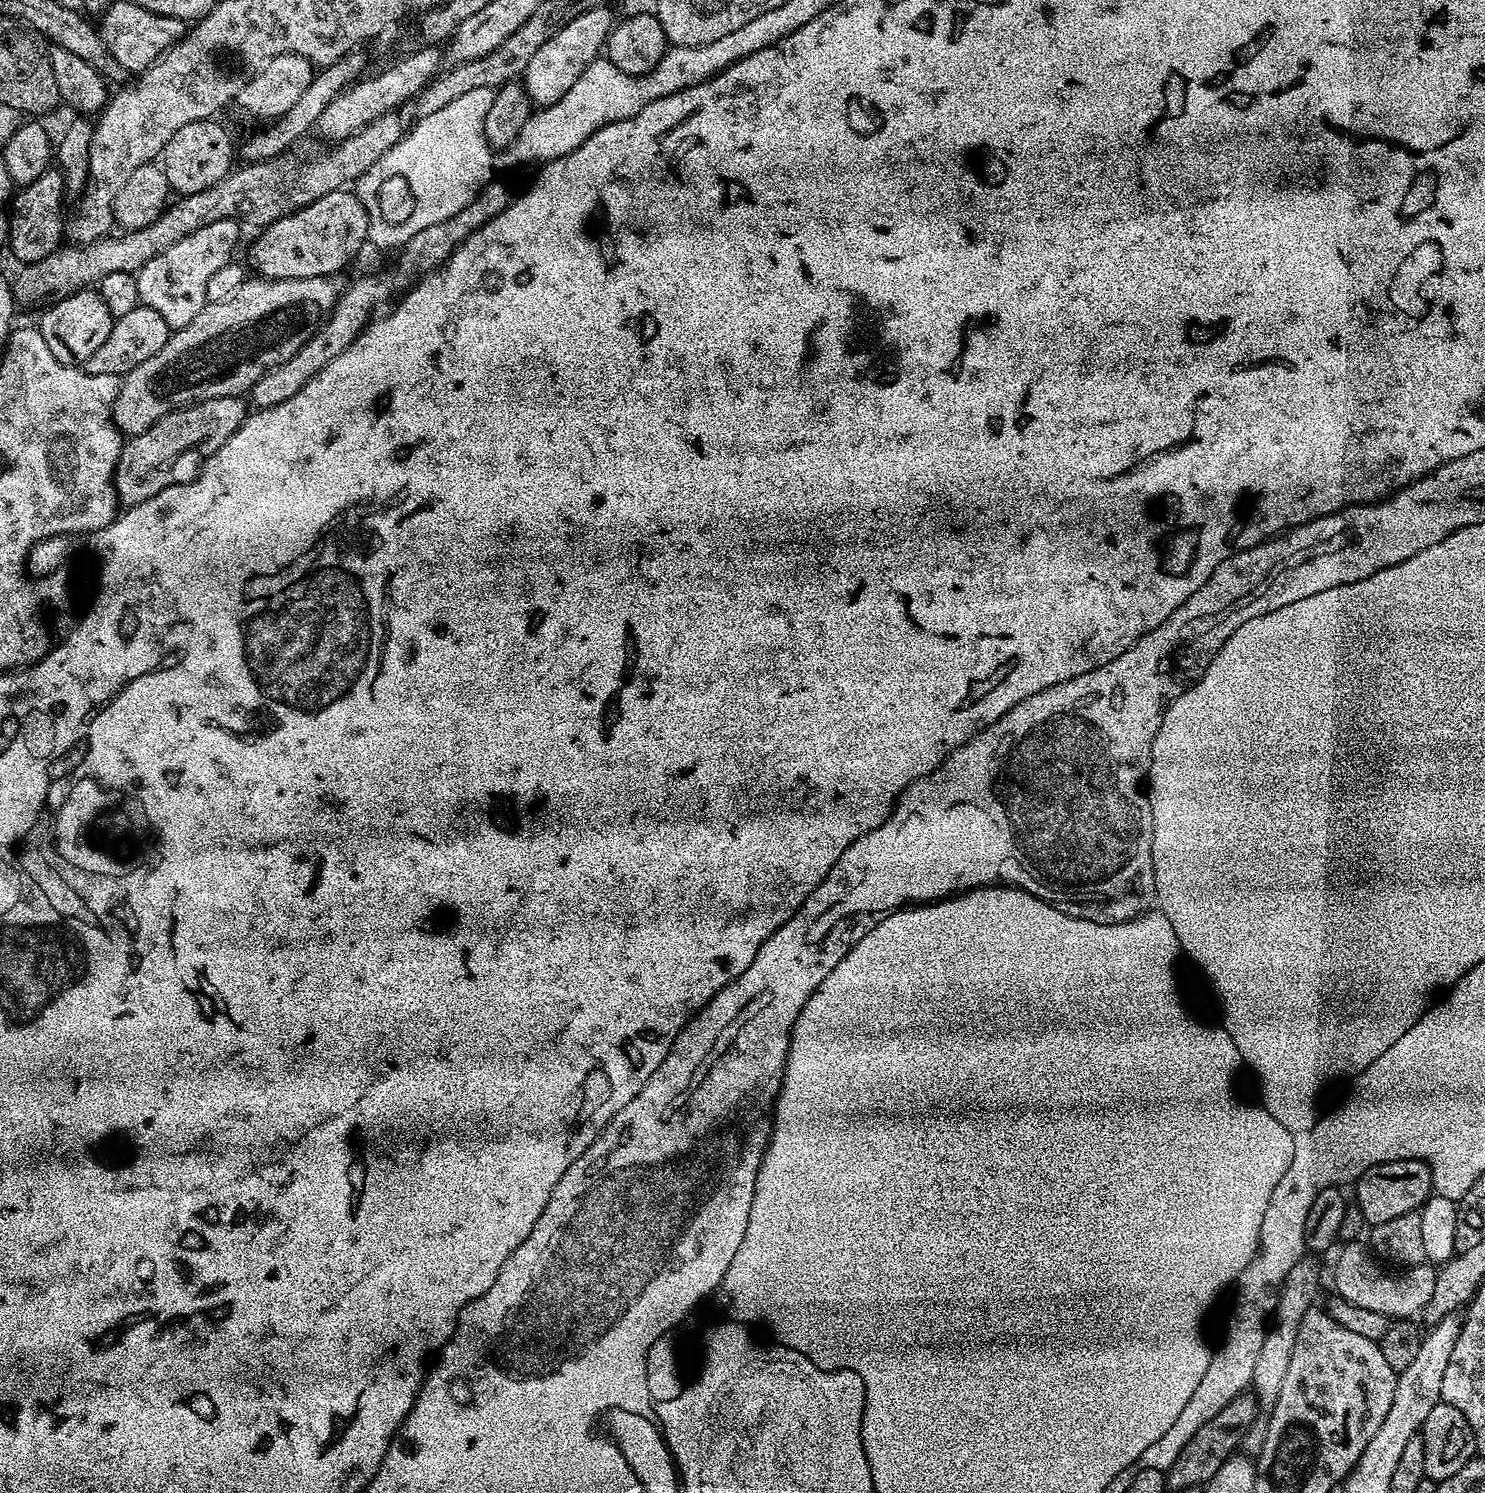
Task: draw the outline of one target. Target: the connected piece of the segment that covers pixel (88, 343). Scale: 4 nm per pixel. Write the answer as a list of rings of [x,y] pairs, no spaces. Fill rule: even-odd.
[[[85,290],[75,292],[72,296],[59,297],[44,310],[38,321],[40,333],[42,338],[46,338],[46,346],[50,346],[50,354],[54,354],[54,358],[58,358],[58,362],[63,364],[82,366],[86,358],[90,358],[90,354],[94,354],[94,350],[98,350],[98,346],[106,342],[106,337],[112,329],[114,318],[96,290]]]

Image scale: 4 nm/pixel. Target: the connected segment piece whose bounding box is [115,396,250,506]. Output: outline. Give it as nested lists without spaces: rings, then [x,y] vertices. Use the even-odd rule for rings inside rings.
[[[223,396],[222,398],[198,400],[183,408],[173,408],[165,416],[160,416],[158,422],[151,424],[145,432],[131,437],[121,450],[116,467],[115,482],[119,503],[124,506],[141,504],[157,496],[164,488],[175,484],[192,483],[194,479],[192,460],[198,459],[199,461],[201,458],[212,456],[235,432],[243,429],[244,422],[250,415],[250,408],[245,401],[245,405],[242,401],[240,396]]]

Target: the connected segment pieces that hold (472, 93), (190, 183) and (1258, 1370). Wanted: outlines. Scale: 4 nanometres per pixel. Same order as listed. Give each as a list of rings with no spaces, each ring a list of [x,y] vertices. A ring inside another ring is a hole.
[[[493,89],[469,90],[462,94],[462,98],[454,98],[450,106],[442,106],[429,116],[423,116],[409,127],[404,136],[356,179],[354,191],[356,197],[362,202],[362,206],[368,215],[367,243],[376,248],[399,249],[418,230],[426,230],[426,226],[434,226],[434,222],[442,222],[458,210],[467,206],[484,185],[493,179],[492,156],[494,149],[486,142],[484,123],[486,122],[486,110],[490,110]]]
[[[209,118],[189,122],[187,126],[182,126],[182,130],[178,130],[178,134],[174,134],[174,138],[170,138],[170,142],[166,142],[162,167],[173,193],[180,196],[198,194],[198,190],[206,190],[206,186],[222,182],[222,178],[233,171],[232,140],[218,121],[219,119]]]
[[[1311,1259],[1299,1260],[1294,1270],[1286,1274],[1284,1285],[1278,1290],[1276,1310],[1272,1313],[1268,1333],[1254,1365],[1254,1376],[1250,1386],[1257,1403],[1266,1410],[1271,1409],[1278,1402],[1278,1394],[1282,1394],[1282,1381],[1286,1378],[1290,1358],[1294,1355],[1294,1342],[1298,1342],[1298,1326],[1302,1318],[1306,1318],[1306,1314],[1314,1308],[1312,1299],[1315,1298],[1316,1287],[1320,1284],[1320,1268]]]

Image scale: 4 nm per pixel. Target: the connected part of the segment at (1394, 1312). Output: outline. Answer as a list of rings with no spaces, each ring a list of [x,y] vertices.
[[[1345,1243],[1340,1248],[1340,1257],[1336,1260],[1336,1288],[1340,1291],[1337,1292],[1339,1299],[1354,1302],[1354,1306],[1374,1310],[1389,1318],[1412,1318],[1423,1313],[1424,1307],[1430,1302],[1430,1294],[1434,1294],[1437,1269],[1431,1263],[1425,1262],[1401,1271],[1401,1276],[1391,1276],[1379,1268],[1381,1265],[1373,1259],[1369,1249],[1365,1245],[1364,1249],[1361,1244]]]

